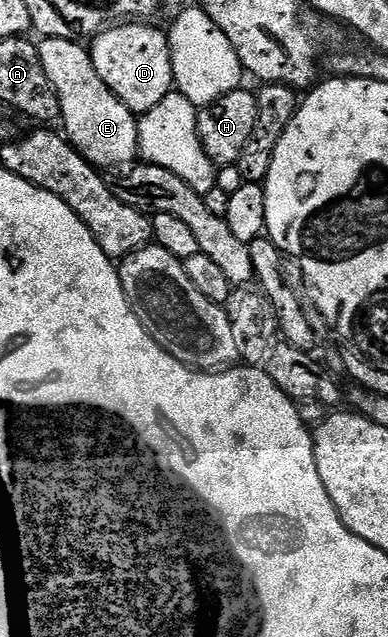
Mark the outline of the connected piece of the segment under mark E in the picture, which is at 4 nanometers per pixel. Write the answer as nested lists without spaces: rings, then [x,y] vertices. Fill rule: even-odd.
[[[44,38],[42,42],[38,44],[41,65],[45,65],[45,73],[59,94],[62,130],[69,142],[96,169],[123,169],[134,164],[140,158],[139,120],[135,112],[114,95],[109,85],[101,81],[91,60],[90,50],[82,47],[82,42],[70,39]]]

